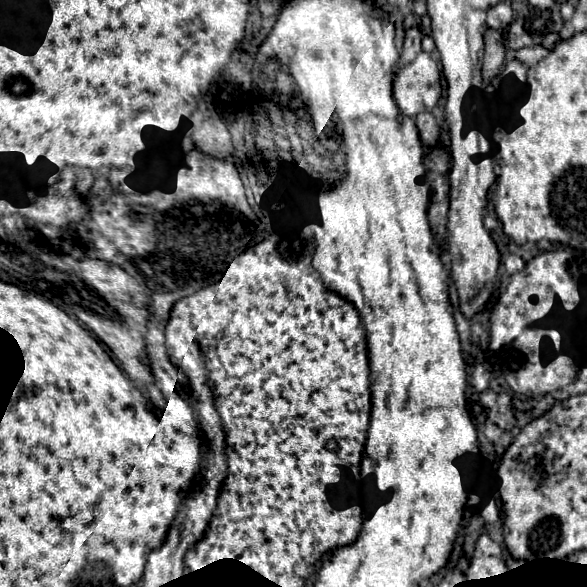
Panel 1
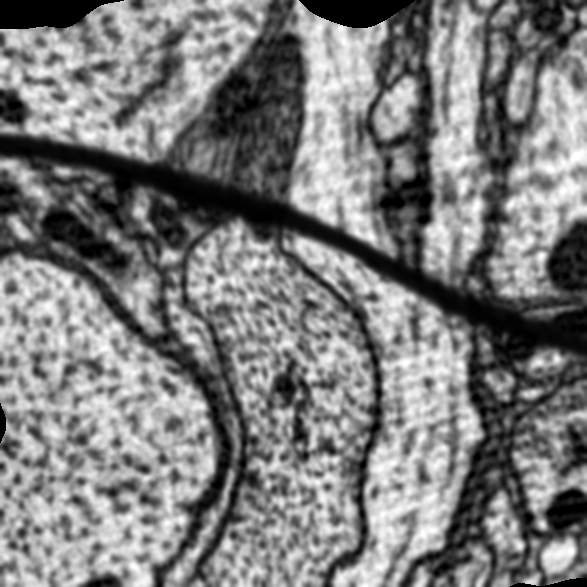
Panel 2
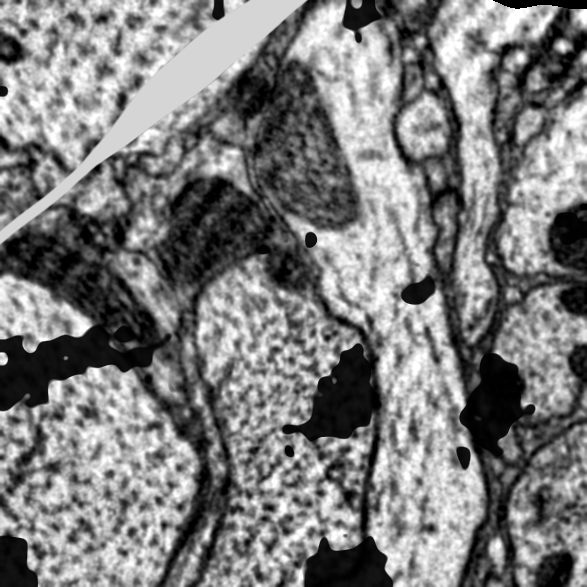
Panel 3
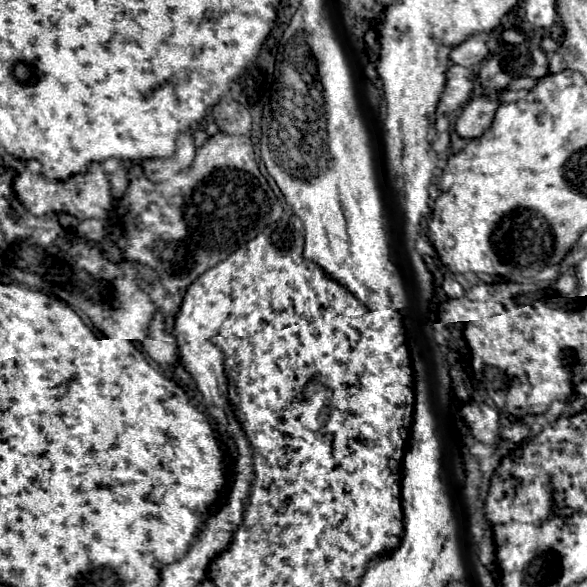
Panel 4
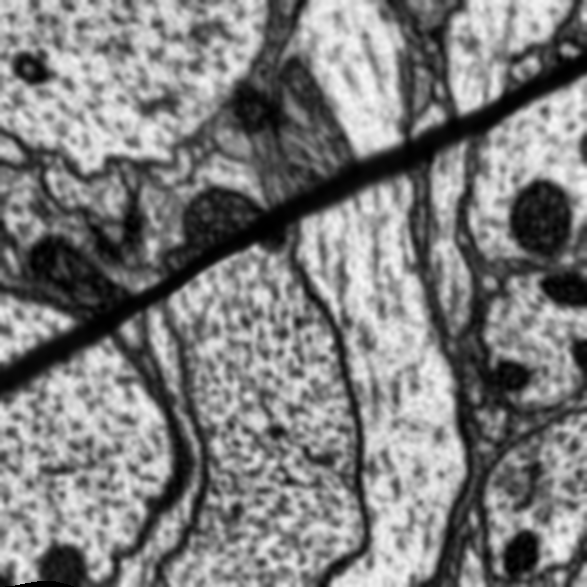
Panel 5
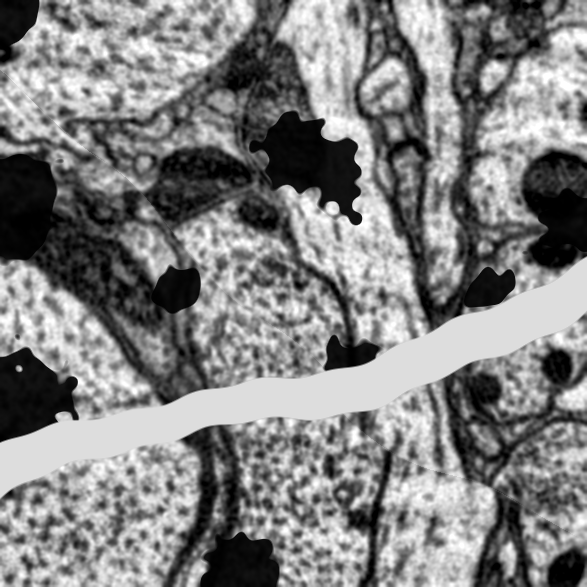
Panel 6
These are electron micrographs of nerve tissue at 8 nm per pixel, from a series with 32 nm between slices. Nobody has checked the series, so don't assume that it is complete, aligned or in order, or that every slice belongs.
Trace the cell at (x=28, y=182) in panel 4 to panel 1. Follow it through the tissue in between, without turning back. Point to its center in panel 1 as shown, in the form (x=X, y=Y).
(x=55, y=204)

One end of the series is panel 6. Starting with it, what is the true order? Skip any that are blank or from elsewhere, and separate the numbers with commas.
6, 3, 1, 5, 4, 2

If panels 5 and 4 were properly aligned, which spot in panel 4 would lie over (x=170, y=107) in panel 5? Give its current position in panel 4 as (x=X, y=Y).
(x=175, y=92)

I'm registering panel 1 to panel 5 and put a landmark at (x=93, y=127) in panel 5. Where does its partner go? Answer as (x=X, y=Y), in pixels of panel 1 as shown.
(x=60, y=139)

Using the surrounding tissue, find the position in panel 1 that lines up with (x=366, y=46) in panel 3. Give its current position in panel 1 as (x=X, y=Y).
(x=352, y=46)

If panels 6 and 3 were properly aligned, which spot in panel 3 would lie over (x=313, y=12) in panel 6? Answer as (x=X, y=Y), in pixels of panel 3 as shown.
(x=334, y=34)

